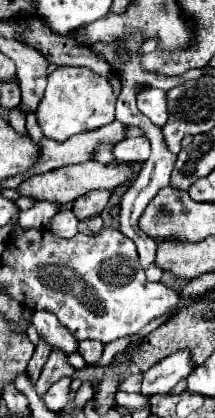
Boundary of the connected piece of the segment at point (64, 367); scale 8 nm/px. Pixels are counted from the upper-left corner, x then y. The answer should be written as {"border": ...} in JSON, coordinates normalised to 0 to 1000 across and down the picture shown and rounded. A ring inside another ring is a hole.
{"border":[[[242,842],[233,847],[233,856],[223,856],[223,866],[205,871],[205,880],[195,880],[195,895],[186,895],[186,904],[177,904],[177,914],[167,914],[167,938],[177,938],[177,947],[195,952],[214,938],[223,938],[223,928],[251,919],[251,914],[270,914],[279,904],[298,904],[298,900],[344,900],[344,880],[307,866],[307,847],[288,847],[288,842]]]}

